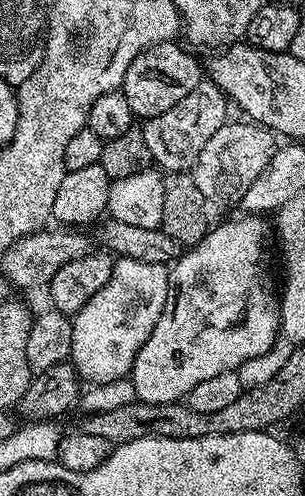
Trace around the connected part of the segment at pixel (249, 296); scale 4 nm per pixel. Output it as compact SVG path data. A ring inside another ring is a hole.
M246 214L241 217L243 220L230 220L227 224L215 223L207 231L206 237L201 242L187 247L179 255L169 269L170 273L170 294L172 299L167 303L166 308L162 311L160 322L156 322L156 330L140 346L140 354L136 354L136 362L132 366L129 374L129 380L134 384L134 395L137 399L142 400L145 404L177 404L185 401L186 395L192 390L192 386L200 386L200 382L207 381L208 378L216 378L216 374L232 372L248 362L254 356L264 355L280 336L280 300L270 288L266 288L266 268L262 265L262 259L266 256L266 228L261 224L259 217L254 214Z

